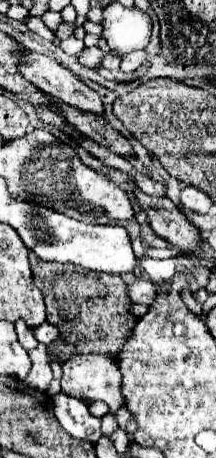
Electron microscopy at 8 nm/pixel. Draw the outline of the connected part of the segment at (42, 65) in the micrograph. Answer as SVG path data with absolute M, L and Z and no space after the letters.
M25 50L21 60L21 74L25 74L25 78L39 86L45 94L67 106L95 116L105 114L99 94L91 90L79 76L75 76L49 56Z

